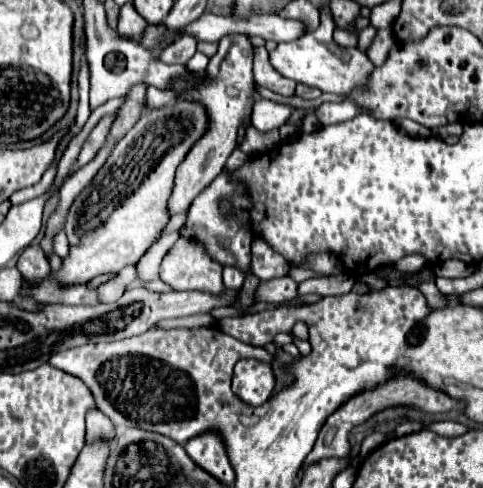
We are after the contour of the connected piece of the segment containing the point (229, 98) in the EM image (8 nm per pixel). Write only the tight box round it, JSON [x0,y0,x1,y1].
[170,34,254,214]

